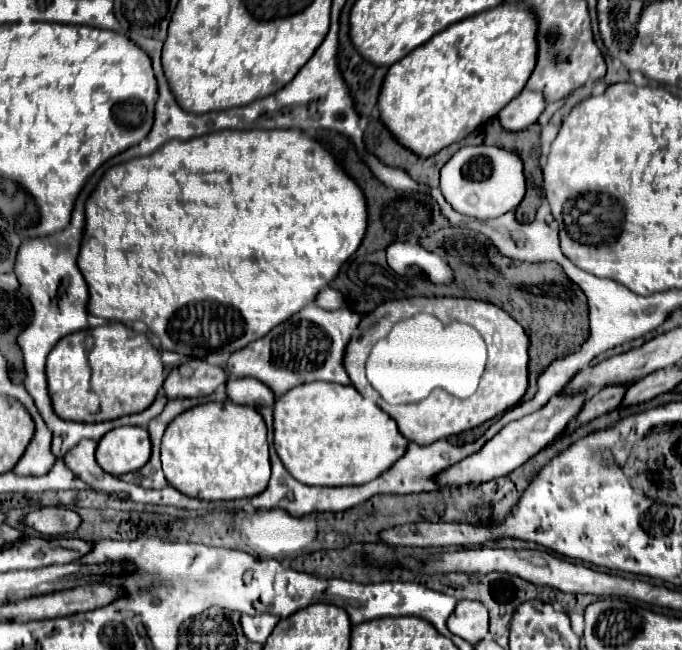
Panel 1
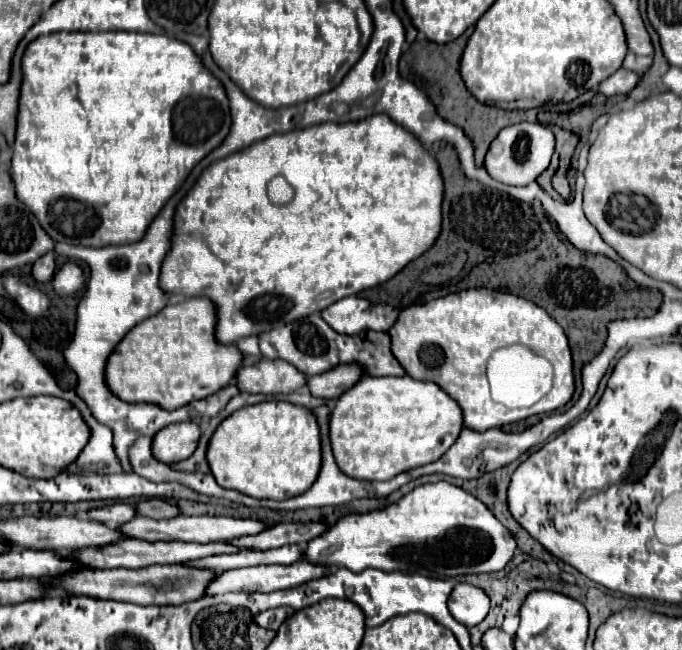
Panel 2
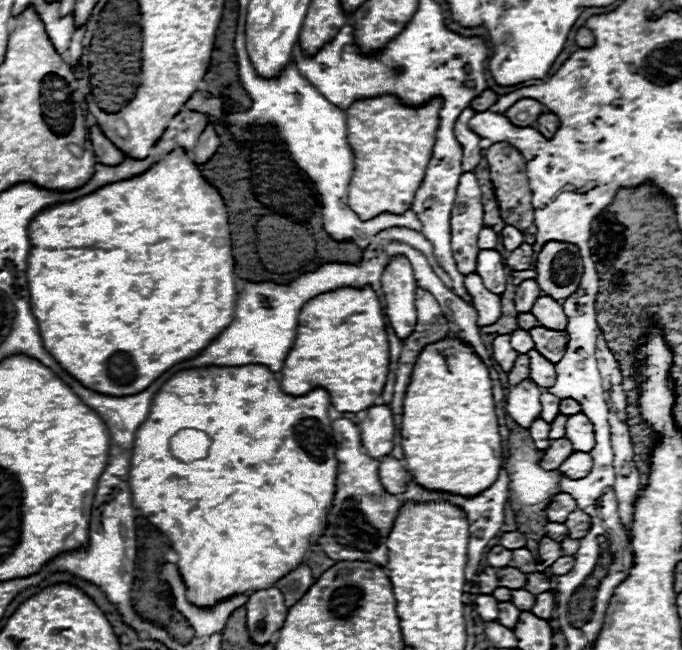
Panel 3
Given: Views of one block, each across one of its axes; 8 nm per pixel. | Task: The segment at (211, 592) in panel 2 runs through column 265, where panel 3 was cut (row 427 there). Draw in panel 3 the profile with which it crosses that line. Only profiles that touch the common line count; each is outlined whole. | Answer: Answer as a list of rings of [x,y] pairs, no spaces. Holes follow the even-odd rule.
[[[582,412],[568,416],[566,438],[572,442],[574,452],[590,452],[592,446],[594,446],[592,422]]]

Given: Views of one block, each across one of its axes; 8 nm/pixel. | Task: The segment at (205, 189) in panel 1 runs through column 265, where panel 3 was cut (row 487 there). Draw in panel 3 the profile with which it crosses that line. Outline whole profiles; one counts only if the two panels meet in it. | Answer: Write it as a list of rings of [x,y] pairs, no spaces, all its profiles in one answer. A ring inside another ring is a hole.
[[[262,364],[232,366],[232,368],[182,370],[176,376],[172,376],[162,386],[162,390],[156,394],[156,398],[152,400],[152,410],[150,410],[148,418],[140,424],[140,428],[136,432],[128,480],[130,480],[134,508],[138,508],[142,512],[142,516],[168,538],[170,548],[178,554],[176,566],[178,566],[180,578],[186,586],[186,596],[192,604],[196,604],[200,608],[208,608],[208,606],[216,606],[222,600],[232,598],[236,594],[264,590],[264,586],[274,586],[278,580],[288,576],[296,566],[308,562],[308,554],[310,554],[312,546],[316,544],[316,538],[324,532],[326,516],[328,516],[328,510],[332,506],[332,492],[336,490],[336,466],[338,466],[338,462],[336,462],[336,442],[332,438],[332,422],[328,418],[328,406],[330,406],[330,396],[324,394],[322,388],[316,388],[306,396],[284,394],[280,390],[280,384],[276,382],[274,374]],[[184,428],[202,430],[210,436],[210,450],[208,450],[206,458],[196,460],[192,464],[184,464],[184,462],[180,462],[178,458],[172,456],[170,438]]]

